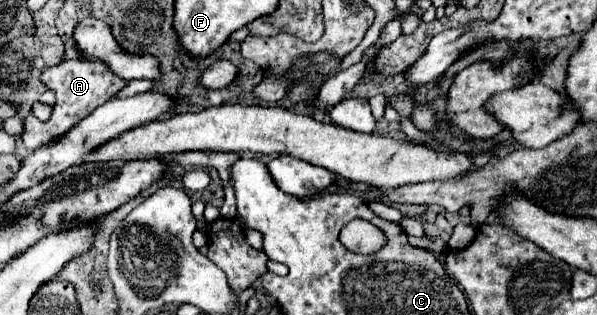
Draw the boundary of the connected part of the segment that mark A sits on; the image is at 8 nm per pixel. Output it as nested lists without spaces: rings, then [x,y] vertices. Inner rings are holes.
[[[64,60],[62,64],[44,72],[42,82],[56,92],[56,104],[52,110],[52,118],[48,122],[38,122],[33,115],[28,115],[24,120],[24,132],[20,136],[24,145],[29,150],[36,150],[42,142],[52,142],[56,136],[62,136],[68,128],[80,122],[84,116],[94,112],[100,104],[110,100],[120,88],[124,88],[124,80],[114,76],[106,64],[96,60]]]

